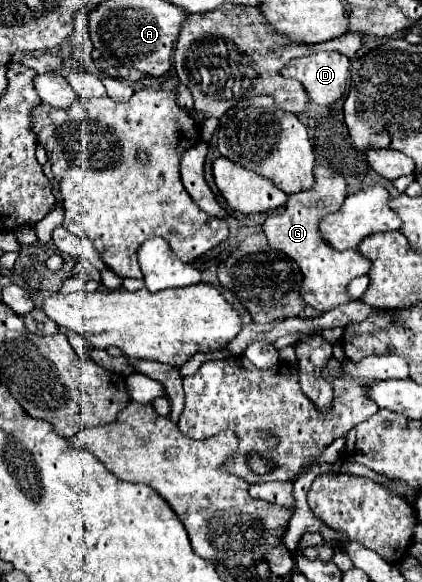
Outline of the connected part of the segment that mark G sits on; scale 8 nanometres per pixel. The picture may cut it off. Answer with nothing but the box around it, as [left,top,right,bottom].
[264,167,372,311]

